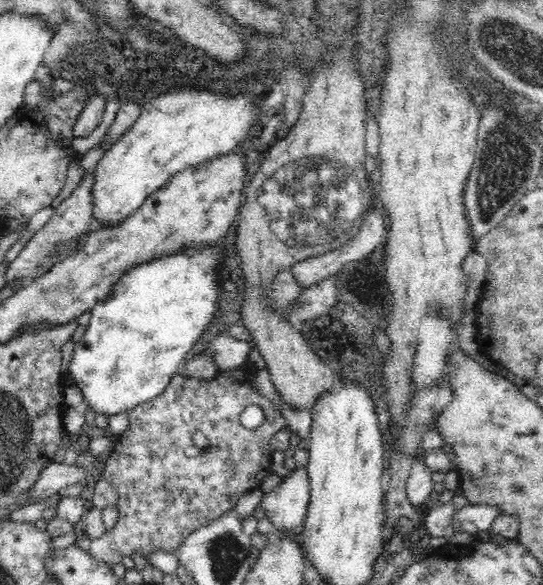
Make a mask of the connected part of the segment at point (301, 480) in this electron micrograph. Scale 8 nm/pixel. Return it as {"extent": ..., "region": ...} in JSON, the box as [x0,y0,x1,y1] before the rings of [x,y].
{"extent":[258,466,310,534],"region":[[[295,466],[295,469],[290,474],[283,477],[278,487],[273,488],[273,490],[263,495],[263,498],[258,503],[258,507],[261,508],[261,511],[264,511],[264,517],[267,517],[274,527],[277,529],[286,529],[286,531],[294,534],[296,527],[304,523],[309,502],[310,485],[308,471],[305,467]]]}

